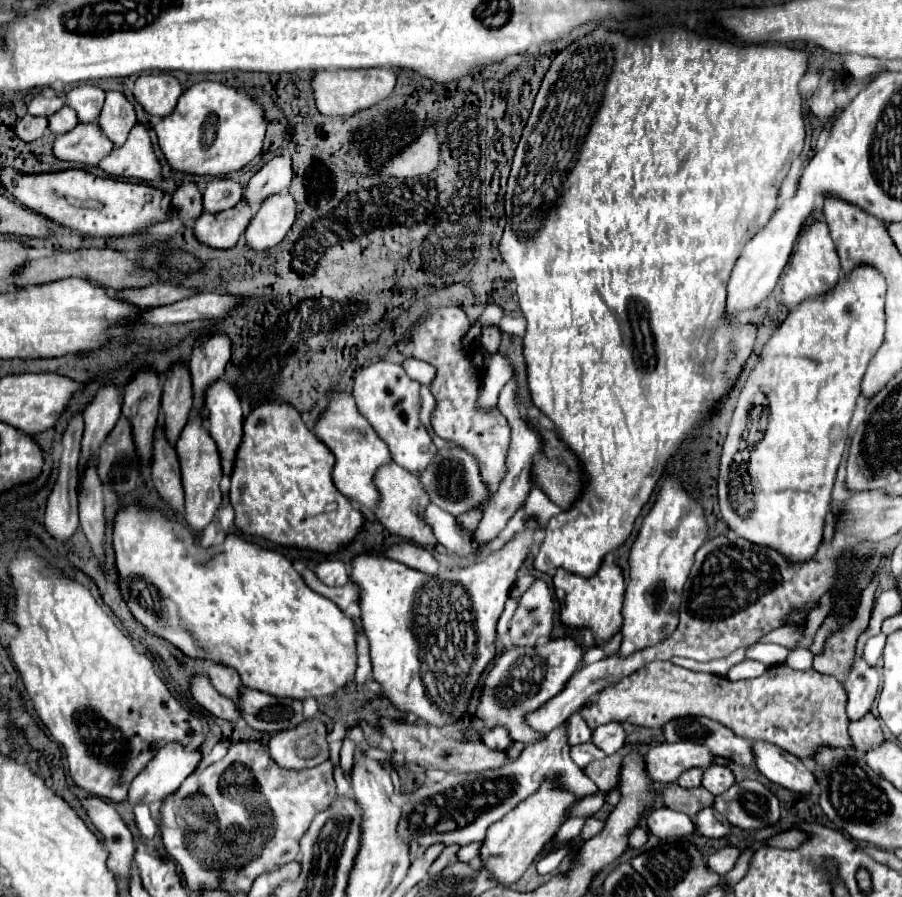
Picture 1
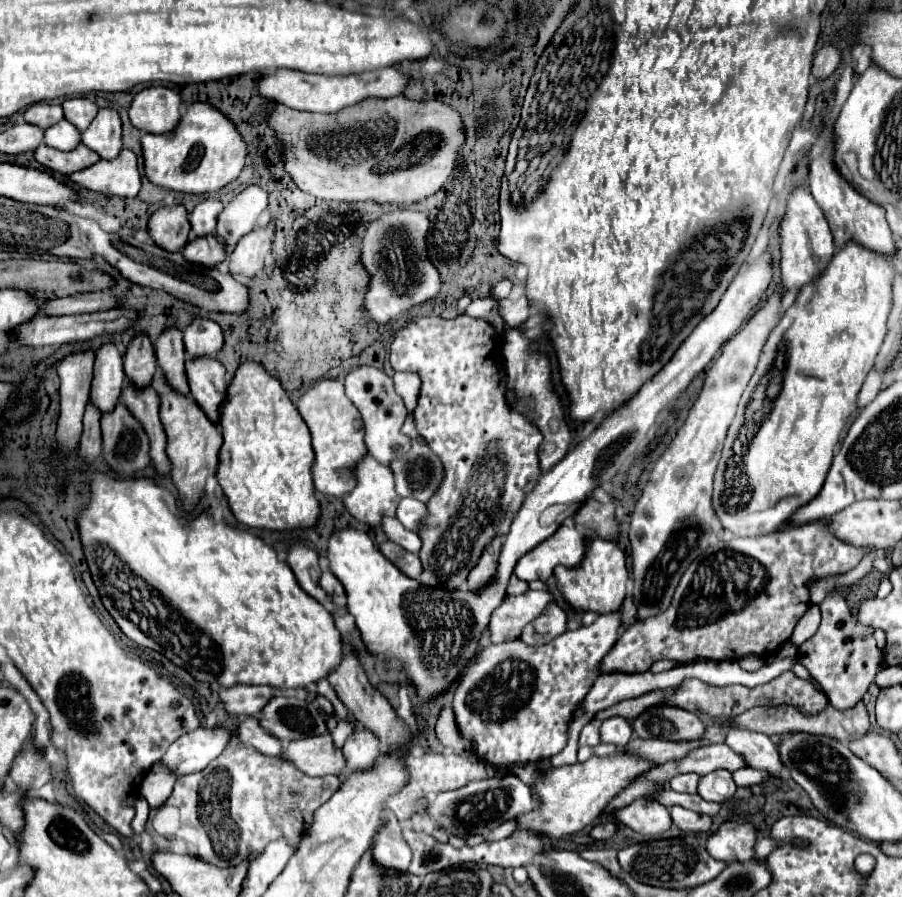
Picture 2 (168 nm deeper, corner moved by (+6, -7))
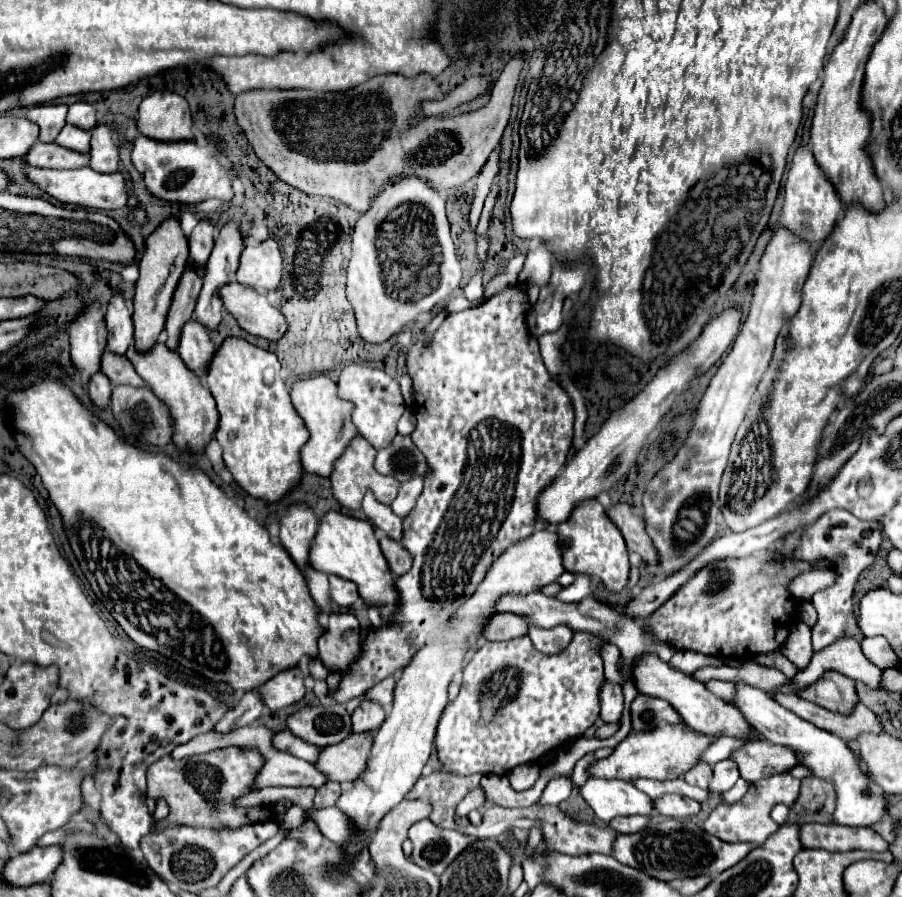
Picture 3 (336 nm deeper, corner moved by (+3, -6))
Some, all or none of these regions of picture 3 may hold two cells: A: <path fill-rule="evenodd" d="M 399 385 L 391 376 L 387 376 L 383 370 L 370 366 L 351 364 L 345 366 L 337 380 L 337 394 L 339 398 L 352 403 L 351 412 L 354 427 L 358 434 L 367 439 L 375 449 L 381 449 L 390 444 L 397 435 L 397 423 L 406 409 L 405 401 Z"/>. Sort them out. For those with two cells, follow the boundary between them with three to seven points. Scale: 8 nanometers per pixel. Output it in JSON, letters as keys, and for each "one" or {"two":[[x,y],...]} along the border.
{"A":"one"}

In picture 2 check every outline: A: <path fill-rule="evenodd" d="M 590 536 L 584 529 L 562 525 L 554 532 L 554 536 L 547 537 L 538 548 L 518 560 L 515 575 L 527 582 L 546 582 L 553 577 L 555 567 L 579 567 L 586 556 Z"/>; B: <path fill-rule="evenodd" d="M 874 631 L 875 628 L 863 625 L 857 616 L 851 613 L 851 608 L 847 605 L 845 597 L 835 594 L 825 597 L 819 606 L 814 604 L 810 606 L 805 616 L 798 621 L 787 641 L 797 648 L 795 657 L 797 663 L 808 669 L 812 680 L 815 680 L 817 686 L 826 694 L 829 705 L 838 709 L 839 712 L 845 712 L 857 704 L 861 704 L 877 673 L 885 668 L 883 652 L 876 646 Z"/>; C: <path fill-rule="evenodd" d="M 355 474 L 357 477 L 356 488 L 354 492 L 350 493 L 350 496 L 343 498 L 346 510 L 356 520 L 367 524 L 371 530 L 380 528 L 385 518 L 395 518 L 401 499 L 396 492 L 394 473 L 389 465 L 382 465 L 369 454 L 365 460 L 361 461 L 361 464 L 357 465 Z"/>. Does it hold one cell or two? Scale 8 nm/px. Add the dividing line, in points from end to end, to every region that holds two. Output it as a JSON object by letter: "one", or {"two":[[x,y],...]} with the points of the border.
{"A":"one","B":{"two":[[819,605],[820,621],[817,628],[797,648]]},"C":"one"}

